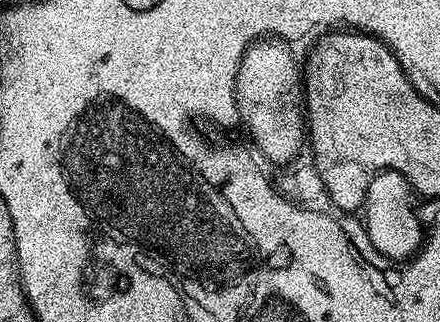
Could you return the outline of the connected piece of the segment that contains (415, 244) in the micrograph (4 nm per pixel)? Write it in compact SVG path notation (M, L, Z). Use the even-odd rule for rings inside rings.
M378 171L367 186L363 207L363 232L371 246L375 246L375 250L379 250L379 254L391 262L408 261L423 243L421 220L417 217L417 208L413 205L413 200L414 191L403 174L397 172Z

